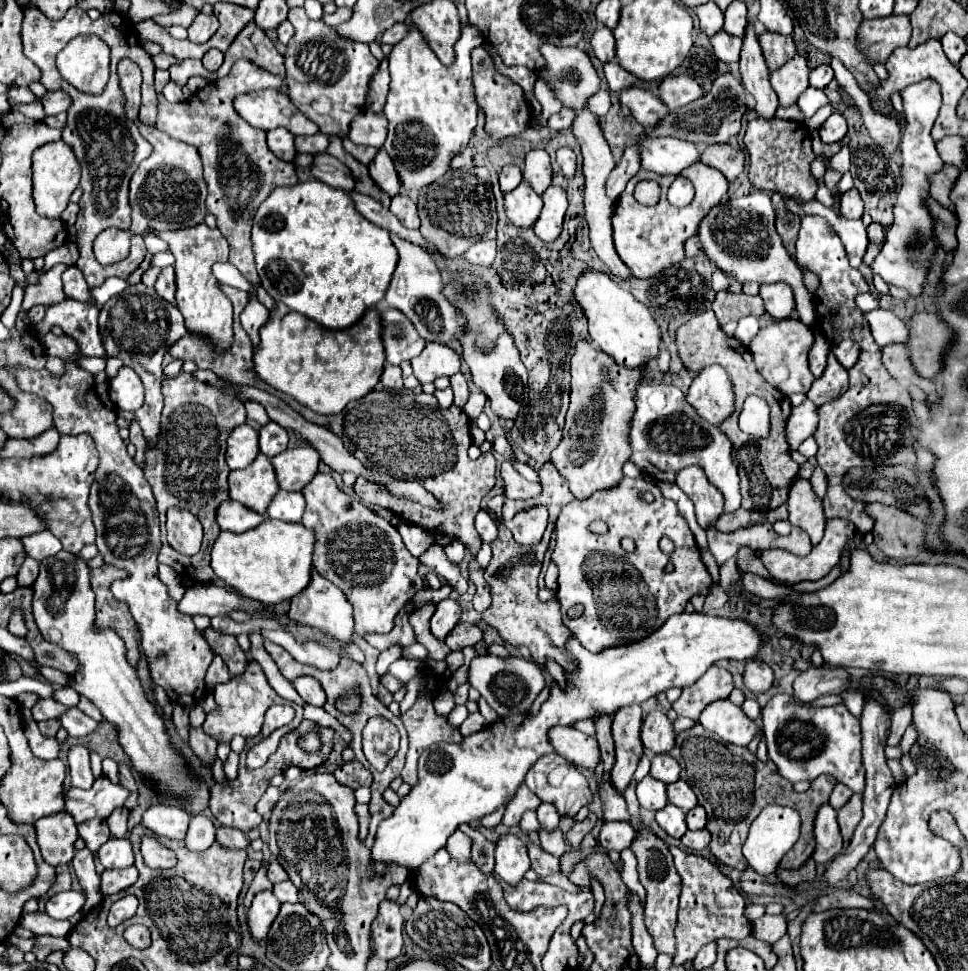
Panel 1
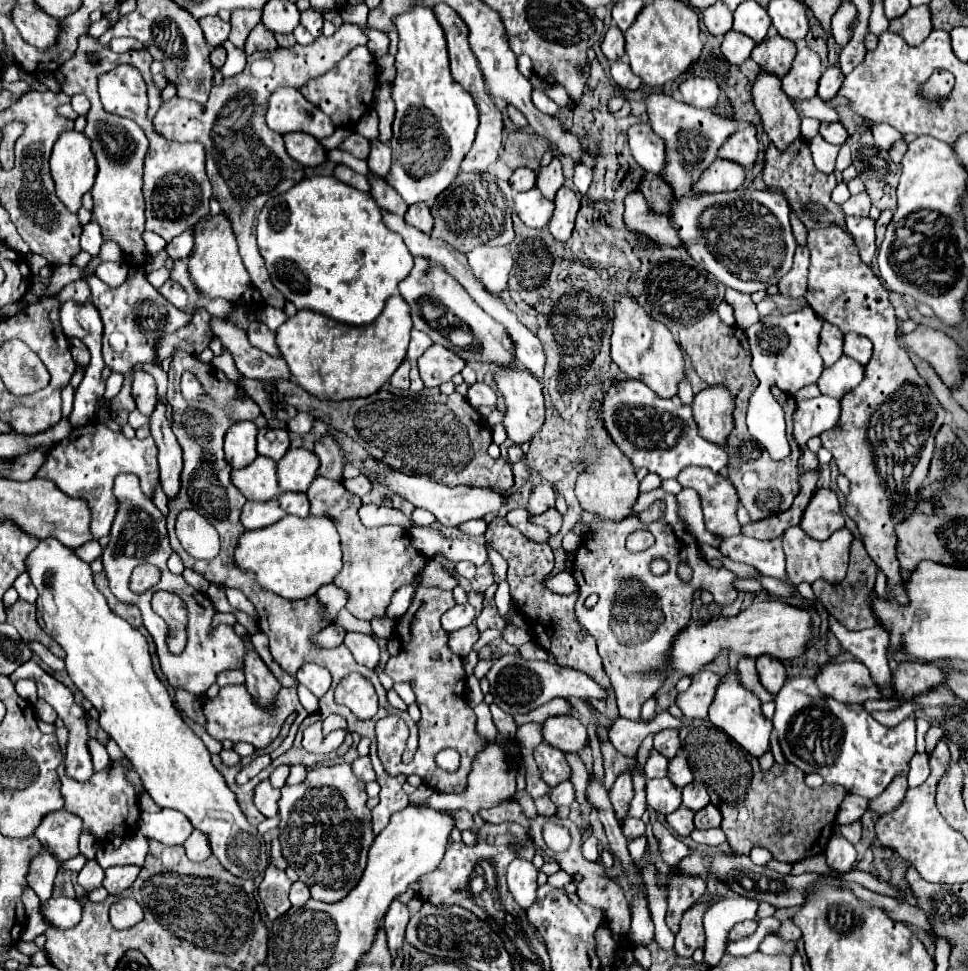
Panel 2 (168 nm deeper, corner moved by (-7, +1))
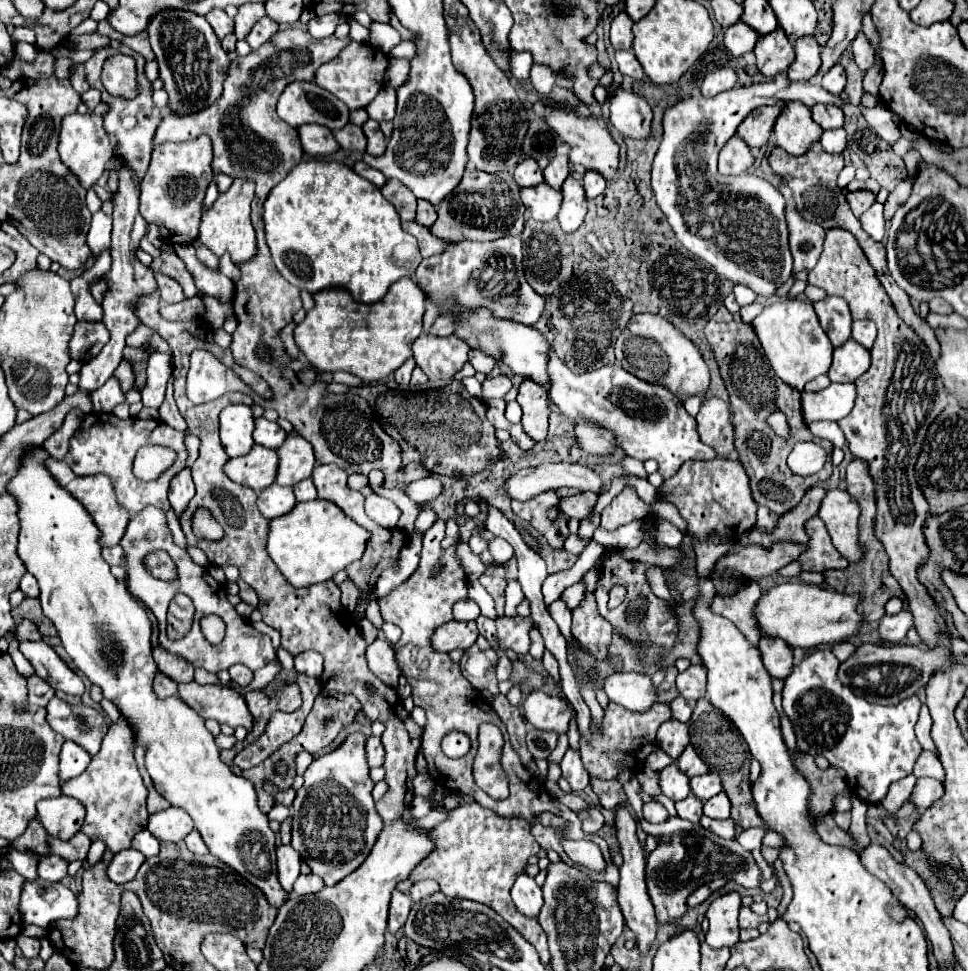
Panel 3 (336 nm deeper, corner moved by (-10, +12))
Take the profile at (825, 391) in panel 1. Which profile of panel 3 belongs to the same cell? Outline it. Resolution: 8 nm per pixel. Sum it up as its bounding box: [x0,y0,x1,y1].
[829,340,871,382]

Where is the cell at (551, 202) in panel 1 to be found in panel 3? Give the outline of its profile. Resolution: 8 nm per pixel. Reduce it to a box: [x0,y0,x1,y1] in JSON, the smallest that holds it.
[557,176,587,232]

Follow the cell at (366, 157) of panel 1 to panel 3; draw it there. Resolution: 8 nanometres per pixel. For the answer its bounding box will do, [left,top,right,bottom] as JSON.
[333,124,365,152]

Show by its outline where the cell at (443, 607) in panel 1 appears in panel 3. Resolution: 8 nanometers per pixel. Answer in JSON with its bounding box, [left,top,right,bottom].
[453,598,479,622]

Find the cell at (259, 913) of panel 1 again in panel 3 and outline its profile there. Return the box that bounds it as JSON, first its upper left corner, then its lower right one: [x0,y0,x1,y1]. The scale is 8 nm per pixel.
[277,846,301,892]

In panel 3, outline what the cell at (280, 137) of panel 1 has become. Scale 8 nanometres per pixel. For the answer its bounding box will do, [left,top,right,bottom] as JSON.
[299,124,339,156]

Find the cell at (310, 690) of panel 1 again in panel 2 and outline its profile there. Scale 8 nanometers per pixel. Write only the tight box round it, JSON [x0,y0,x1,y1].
[296,663,330,699]

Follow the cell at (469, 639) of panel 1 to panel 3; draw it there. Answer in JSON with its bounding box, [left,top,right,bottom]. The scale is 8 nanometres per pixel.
[431,620,479,652]

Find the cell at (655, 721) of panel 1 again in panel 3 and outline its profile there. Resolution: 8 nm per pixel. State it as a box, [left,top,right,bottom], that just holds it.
[657,720,689,760]

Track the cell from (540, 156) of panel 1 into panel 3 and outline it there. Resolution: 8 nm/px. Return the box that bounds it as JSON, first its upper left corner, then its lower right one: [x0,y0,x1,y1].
[543,156,569,190]

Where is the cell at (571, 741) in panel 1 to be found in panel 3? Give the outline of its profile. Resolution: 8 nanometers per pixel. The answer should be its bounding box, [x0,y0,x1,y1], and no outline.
[525,690,573,734]

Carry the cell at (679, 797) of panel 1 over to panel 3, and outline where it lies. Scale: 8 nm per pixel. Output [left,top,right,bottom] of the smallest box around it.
[691,772,723,802]

